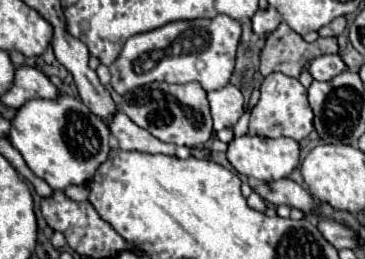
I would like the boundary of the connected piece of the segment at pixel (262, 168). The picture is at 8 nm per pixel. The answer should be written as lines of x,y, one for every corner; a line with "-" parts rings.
238,136
228,144
226,150
226,158
228,162
244,176
248,178
256,178
256,180
280,180
286,178
296,166
298,166
298,158
300,158
300,148
298,142
294,142
292,138
262,138
262,136

